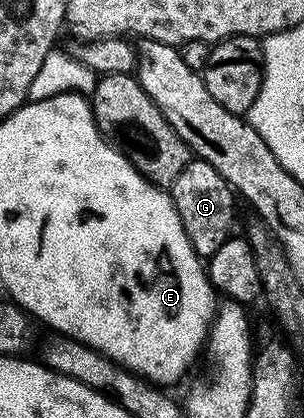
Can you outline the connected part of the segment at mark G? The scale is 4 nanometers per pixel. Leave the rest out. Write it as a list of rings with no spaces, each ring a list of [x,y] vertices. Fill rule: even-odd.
[[[192,159],[186,164],[184,171],[176,175],[176,179],[168,186],[168,192],[180,215],[180,223],[198,256],[209,259],[216,255],[216,251],[232,236],[230,228],[234,225],[234,201],[236,202],[234,190],[220,175],[220,171],[216,171],[212,163]]]

